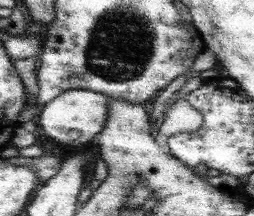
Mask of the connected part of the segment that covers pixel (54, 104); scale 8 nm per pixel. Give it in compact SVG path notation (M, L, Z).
M69 89L45 104L38 119L40 129L50 139L64 143L64 145L71 145L74 148L82 144L87 145L104 129L110 102L111 98L107 95L92 90Z

